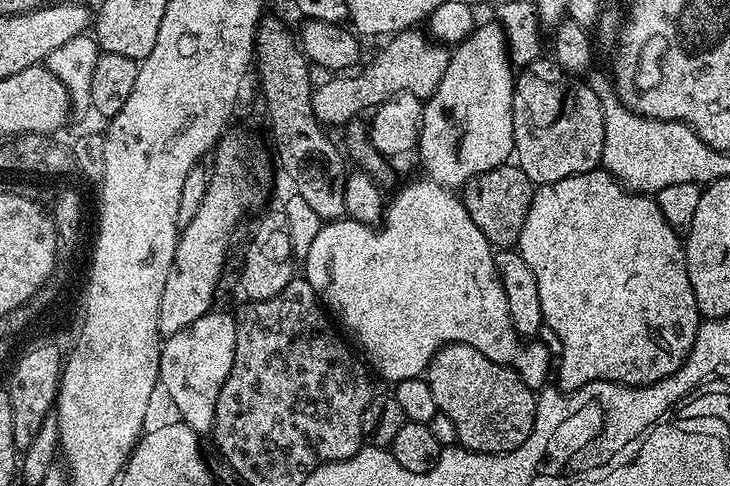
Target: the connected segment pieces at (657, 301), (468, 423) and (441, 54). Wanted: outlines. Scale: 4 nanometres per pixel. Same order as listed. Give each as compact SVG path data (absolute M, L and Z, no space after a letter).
M603 170L583 172L577 176L562 178L562 182L539 185L535 189L529 213L526 214L526 226L522 226L518 250L522 258L526 258L526 266L534 270L534 278L538 278L538 295L542 301L542 314L547 331L552 331L556 335L557 342L560 343L558 387L561 392L573 392L590 382L599 380L627 384L630 388L646 388L650 384L657 384L659 380L665 380L667 376L672 376L688 361L688 356L692 353L692 347L696 341L696 332L702 323L702 317L696 305L694 290L690 286L688 263L684 257L684 244L681 237L679 240L676 236L679 236L677 229L672 228L651 195L629 192L609 172Z
M446 344L440 348L427 361L426 379L430 386L430 394L434 394L434 402L442 414L454 422L456 439L459 447L471 452L482 454L494 454L499 456L501 452L513 452L534 430L534 418L536 417L537 393L521 378L515 368L507 364L499 364L486 354L474 350L469 344Z
M416 28L397 32L385 44L365 73L354 78L350 74L338 74L313 89L311 108L322 125L346 126L349 121L359 117L362 114L360 112L375 109L398 93L412 93L421 100L427 100L436 92L449 64L450 52L447 47Z

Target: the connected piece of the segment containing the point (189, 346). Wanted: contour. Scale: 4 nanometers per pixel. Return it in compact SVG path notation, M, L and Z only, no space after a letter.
M213 310L198 318L186 330L178 330L178 334L167 337L160 350L160 383L159 387L168 391L172 404L183 423L189 424L198 434L211 433L214 422L214 410L218 406L218 394L230 374L230 366L234 366L234 346L236 345L236 321L231 315Z

